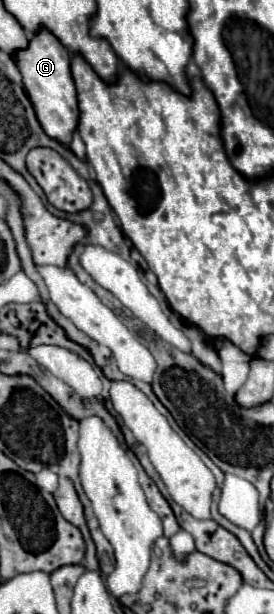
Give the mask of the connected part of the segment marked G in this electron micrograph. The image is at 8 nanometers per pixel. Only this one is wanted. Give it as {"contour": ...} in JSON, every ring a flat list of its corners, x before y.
{"contour":[[40,31,38,35,30,37,30,43,24,51,16,53,16,65,22,73,26,91,30,95,30,101,36,109,36,117,52,139,56,139,62,145,70,145,74,131,78,129,78,93,72,79,72,55,66,47,60,45,60,41,50,35,48,31]]}

